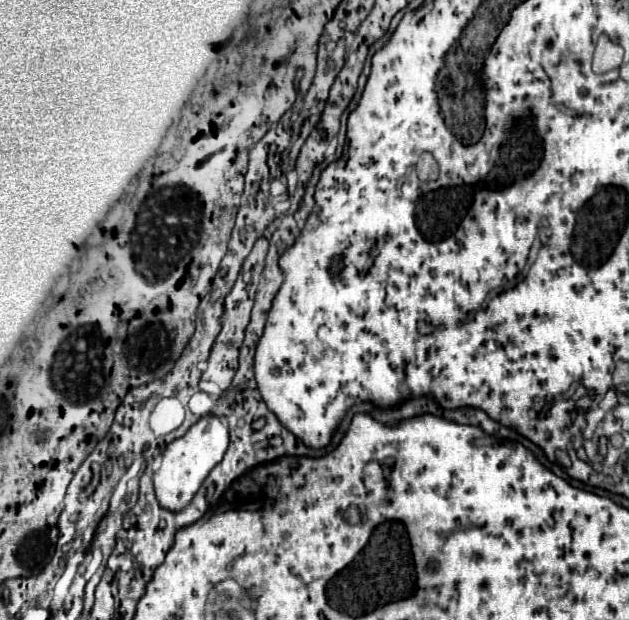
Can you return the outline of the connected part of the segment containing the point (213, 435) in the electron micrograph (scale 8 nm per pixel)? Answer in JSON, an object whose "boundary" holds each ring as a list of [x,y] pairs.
{"boundary":[[[213,414],[199,418],[183,438],[173,440],[161,454],[161,468],[153,474],[159,504],[173,512],[183,510],[191,502],[191,498],[195,496],[207,474],[213,470],[213,466],[223,460],[227,446],[229,446],[229,428]]]}

